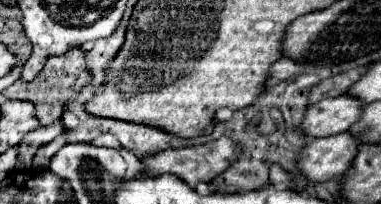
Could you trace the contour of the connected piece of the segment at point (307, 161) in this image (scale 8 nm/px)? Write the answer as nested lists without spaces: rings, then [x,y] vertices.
[[[340,132],[326,138],[316,138],[310,142],[302,156],[298,158],[300,170],[314,182],[324,182],[344,174],[362,144],[358,138],[352,138],[350,132]]]

